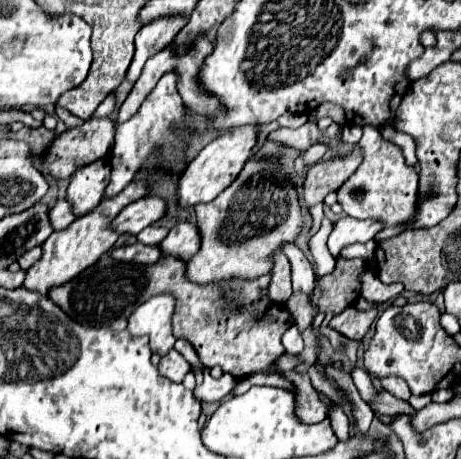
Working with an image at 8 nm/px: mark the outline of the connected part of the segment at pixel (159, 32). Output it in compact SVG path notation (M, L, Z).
M162 17L156 19L148 25L144 25L138 35L136 35L136 51L134 51L134 59L128 67L126 73L126 81L128 83L136 83L136 79L140 77L140 71L144 67L144 63L148 61L148 57L156 55L160 49L168 47L170 41L174 39L174 35L188 23L186 17Z

